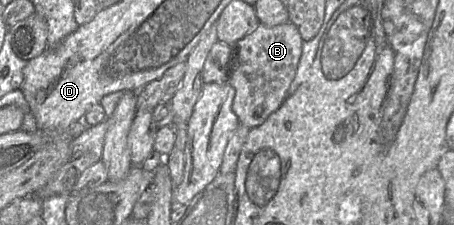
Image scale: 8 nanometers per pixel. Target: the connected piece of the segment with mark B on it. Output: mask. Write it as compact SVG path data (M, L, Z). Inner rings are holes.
M290 21L277 26L259 24L234 44L234 60L237 60L228 83L235 89L232 110L240 123L250 129L256 127L283 104L296 75L302 45L301 35Z

